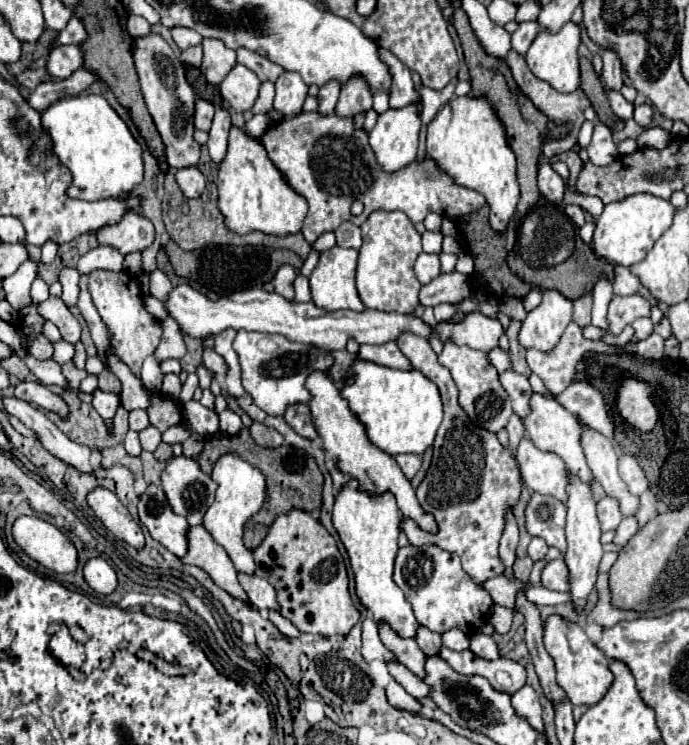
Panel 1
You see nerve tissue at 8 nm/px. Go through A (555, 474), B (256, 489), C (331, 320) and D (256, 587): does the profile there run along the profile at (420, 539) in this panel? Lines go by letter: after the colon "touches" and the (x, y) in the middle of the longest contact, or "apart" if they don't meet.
A: touches (518, 468)
B: apart
C: touches (413, 333)
D: apart

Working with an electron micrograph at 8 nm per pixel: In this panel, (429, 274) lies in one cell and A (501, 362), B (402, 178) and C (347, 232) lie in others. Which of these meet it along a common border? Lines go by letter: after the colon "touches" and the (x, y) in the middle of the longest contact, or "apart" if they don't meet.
A: apart
B: apart
C: apart

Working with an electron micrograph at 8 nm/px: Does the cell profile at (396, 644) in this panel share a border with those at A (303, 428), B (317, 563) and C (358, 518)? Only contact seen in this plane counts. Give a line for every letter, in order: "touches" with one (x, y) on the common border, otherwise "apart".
A: apart
B: apart
C: touches (395, 631)

